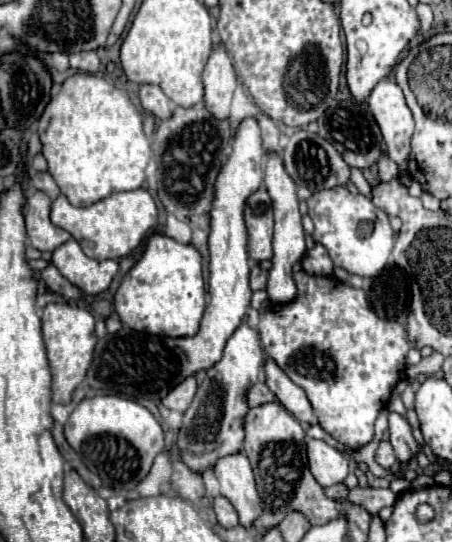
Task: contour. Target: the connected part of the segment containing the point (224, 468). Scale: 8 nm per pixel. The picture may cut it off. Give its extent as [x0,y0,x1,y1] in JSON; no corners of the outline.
[214,452,262,526]

